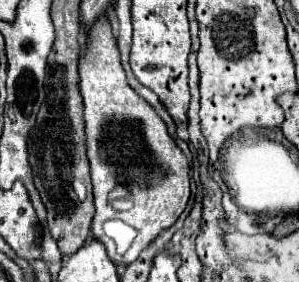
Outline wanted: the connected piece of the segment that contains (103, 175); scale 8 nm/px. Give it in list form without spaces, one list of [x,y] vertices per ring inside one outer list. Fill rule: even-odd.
[[[99,16],[85,34],[79,58],[79,92],[85,106],[85,144],[97,208],[91,222],[91,236],[105,244],[111,262],[127,266],[161,234],[159,214],[151,214],[151,210],[165,212],[165,230],[171,228],[185,210],[189,200],[189,162],[175,140],[167,134],[165,122],[127,84],[125,70],[119,62],[117,40],[107,16]],[[115,184],[125,184],[129,194],[119,200],[109,200],[109,192]],[[109,218],[119,218],[137,230],[133,244],[123,254],[115,254],[115,242],[103,232],[103,222]]]

